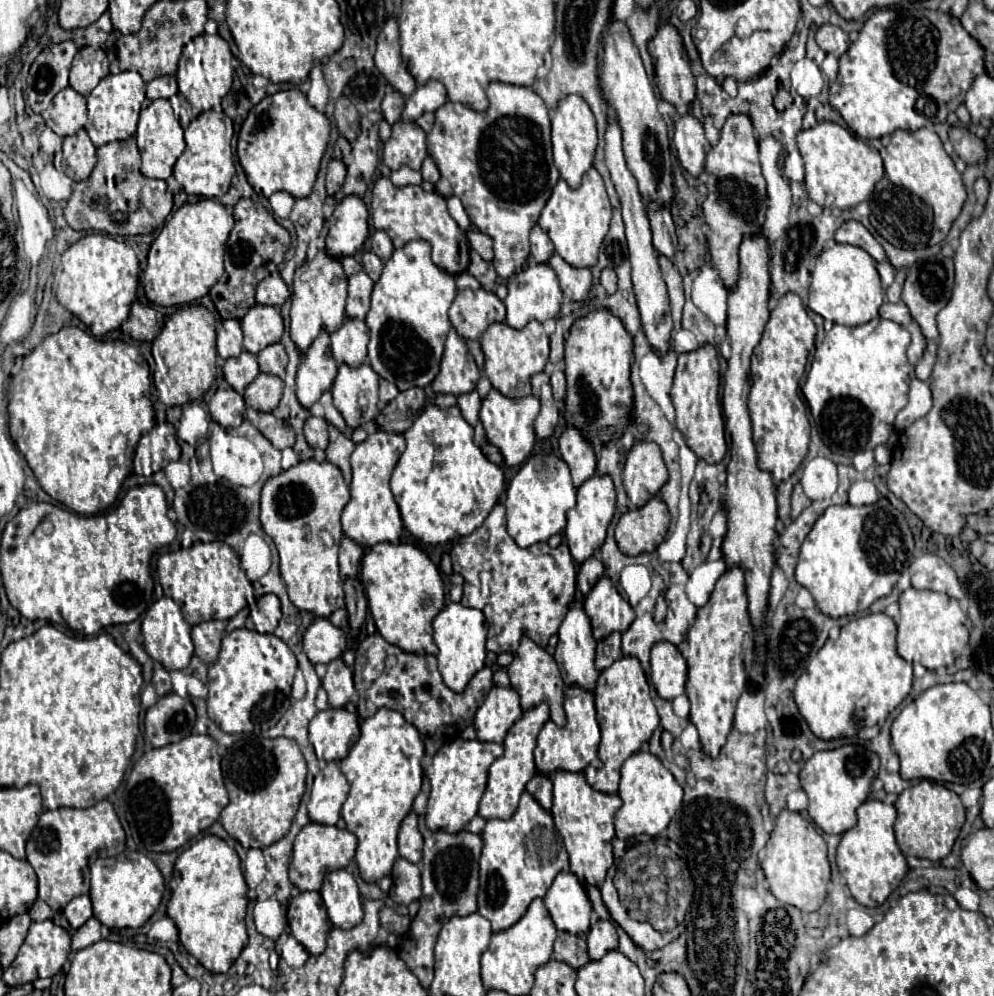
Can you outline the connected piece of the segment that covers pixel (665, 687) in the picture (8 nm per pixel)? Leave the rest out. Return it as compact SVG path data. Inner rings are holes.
M661 641L651 649L651 683L659 697L671 701L685 693L687 663L675 645Z

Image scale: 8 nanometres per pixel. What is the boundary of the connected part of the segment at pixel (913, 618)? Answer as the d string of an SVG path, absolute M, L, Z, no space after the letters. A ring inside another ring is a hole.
M909 587L899 597L901 617L899 617L899 633L897 633L897 653L905 661L919 661L925 669L949 667L961 655L969 641L969 619L967 613L959 607L957 599L951 599L945 593L935 591L919 591Z

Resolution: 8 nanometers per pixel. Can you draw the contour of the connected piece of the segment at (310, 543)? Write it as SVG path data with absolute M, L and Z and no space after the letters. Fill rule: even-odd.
M315 459L301 461L269 479L261 491L261 527L279 551L279 569L287 583L289 599L297 609L309 611L315 617L329 617L335 609L345 607L337 553L343 539L339 519L349 499L349 487L341 471L329 461L317 463Z

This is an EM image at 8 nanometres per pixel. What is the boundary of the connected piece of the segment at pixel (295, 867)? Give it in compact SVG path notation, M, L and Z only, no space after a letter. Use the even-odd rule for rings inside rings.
M309 823L295 837L293 859L289 865L289 879L299 891L311 891L311 889L319 891L325 873L331 873L335 869L345 869L355 857L355 849L357 849L357 839L347 829Z

